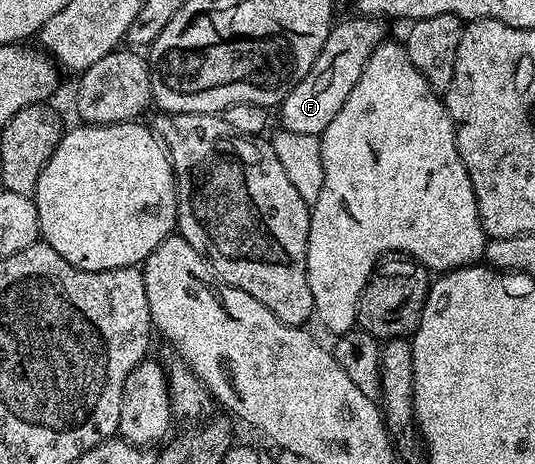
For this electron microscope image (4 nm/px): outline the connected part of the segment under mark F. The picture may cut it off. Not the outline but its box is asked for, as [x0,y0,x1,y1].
[280,17,386,135]

